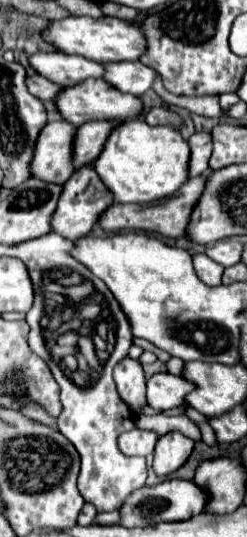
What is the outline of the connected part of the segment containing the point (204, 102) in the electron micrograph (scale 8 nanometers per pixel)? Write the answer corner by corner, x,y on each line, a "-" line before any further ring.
155,80
153,90
169,104
169,106
181,106
191,110
193,114
201,114
201,116
219,116
219,98
217,96
201,96
201,98
193,98
193,96
175,96
171,92
167,92
161,86
161,80

